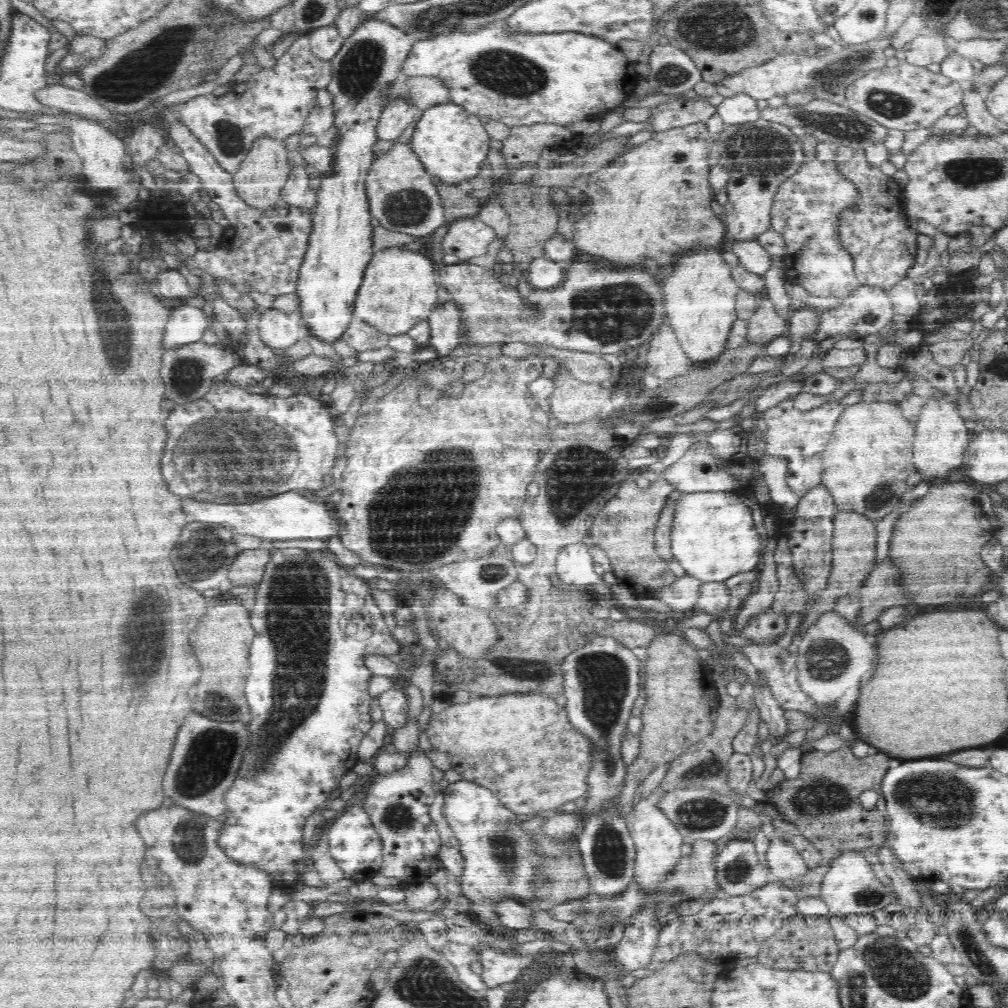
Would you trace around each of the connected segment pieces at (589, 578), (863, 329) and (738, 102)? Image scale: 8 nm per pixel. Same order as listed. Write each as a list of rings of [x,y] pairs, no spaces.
[[[570,544],[566,546],[558,560],[556,560],[556,574],[562,580],[562,584],[570,586],[586,586],[586,584],[598,584],[602,578],[594,574],[594,562],[590,556],[590,550],[586,544]]]
[[[859,285],[842,300],[842,304],[821,312],[818,332],[814,338],[816,349],[808,365],[801,370],[802,375],[811,376],[816,370],[822,368],[820,360],[824,354],[833,349],[836,342],[844,339],[863,339],[869,335],[877,335],[884,326],[891,323],[895,315],[892,306],[892,295],[886,289],[873,286]]]
[[[744,93],[735,94],[717,106],[717,113],[726,125],[746,125],[760,118],[757,100]]]

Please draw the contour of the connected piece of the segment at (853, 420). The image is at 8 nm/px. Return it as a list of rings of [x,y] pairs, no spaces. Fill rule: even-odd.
[[[858,403],[846,406],[842,416],[836,420],[831,440],[823,450],[824,473],[821,483],[830,491],[836,511],[864,510],[864,496],[882,490],[878,504],[882,500],[894,500],[898,504],[900,496],[908,490],[906,478],[916,472],[912,464],[914,446],[914,423],[910,423],[899,406],[890,403]],[[890,426],[900,426],[888,430]],[[888,430],[888,432],[886,432]]]

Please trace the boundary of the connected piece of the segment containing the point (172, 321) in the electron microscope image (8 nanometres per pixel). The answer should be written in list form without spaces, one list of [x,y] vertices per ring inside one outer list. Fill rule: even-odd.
[[[182,305],[171,311],[163,333],[163,348],[174,350],[201,341],[205,330],[210,327],[202,308]]]

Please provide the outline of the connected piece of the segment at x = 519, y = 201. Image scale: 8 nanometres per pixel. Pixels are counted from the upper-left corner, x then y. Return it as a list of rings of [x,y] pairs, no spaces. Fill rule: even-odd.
[[[531,181],[525,183],[506,183],[498,185],[495,197],[502,203],[506,214],[510,217],[510,232],[504,238],[505,246],[512,251],[512,264],[524,272],[529,268],[529,264],[538,257],[545,256],[544,244],[554,235],[558,234],[558,214],[556,207],[550,200],[550,190],[546,186],[534,186]]]

